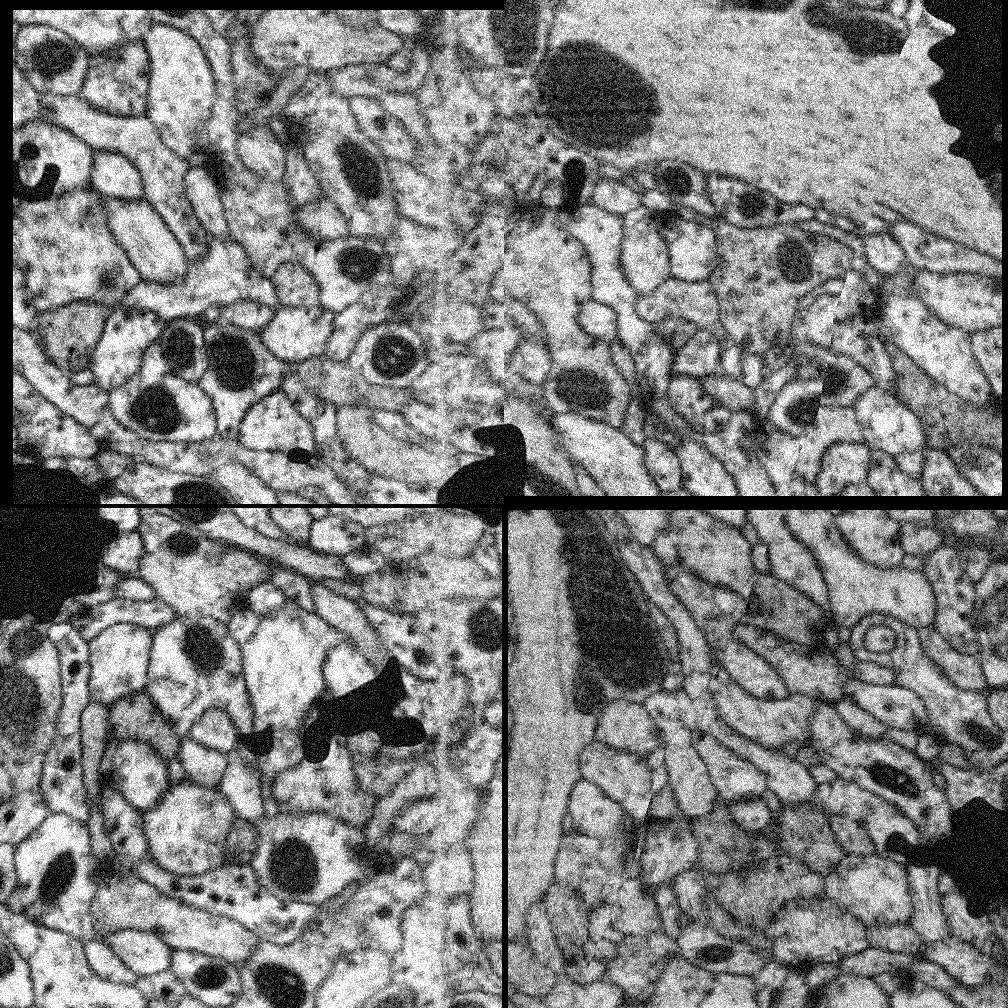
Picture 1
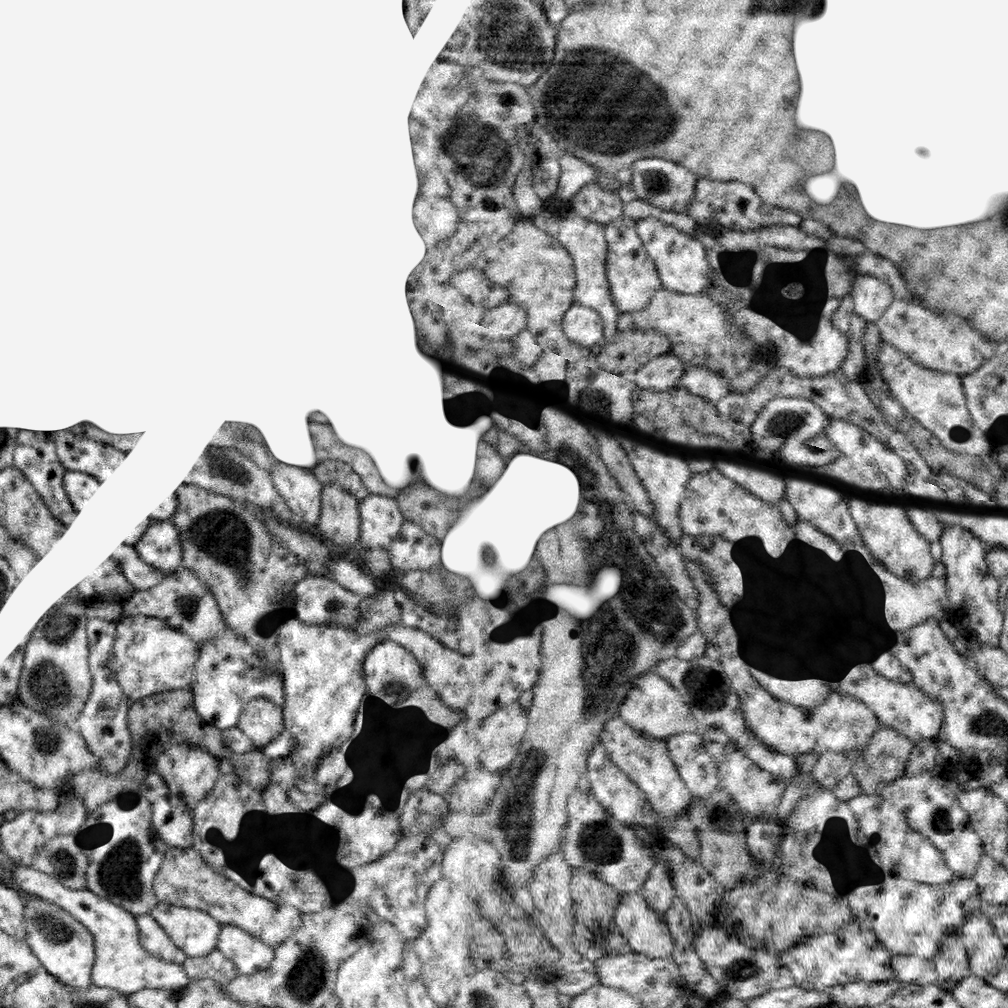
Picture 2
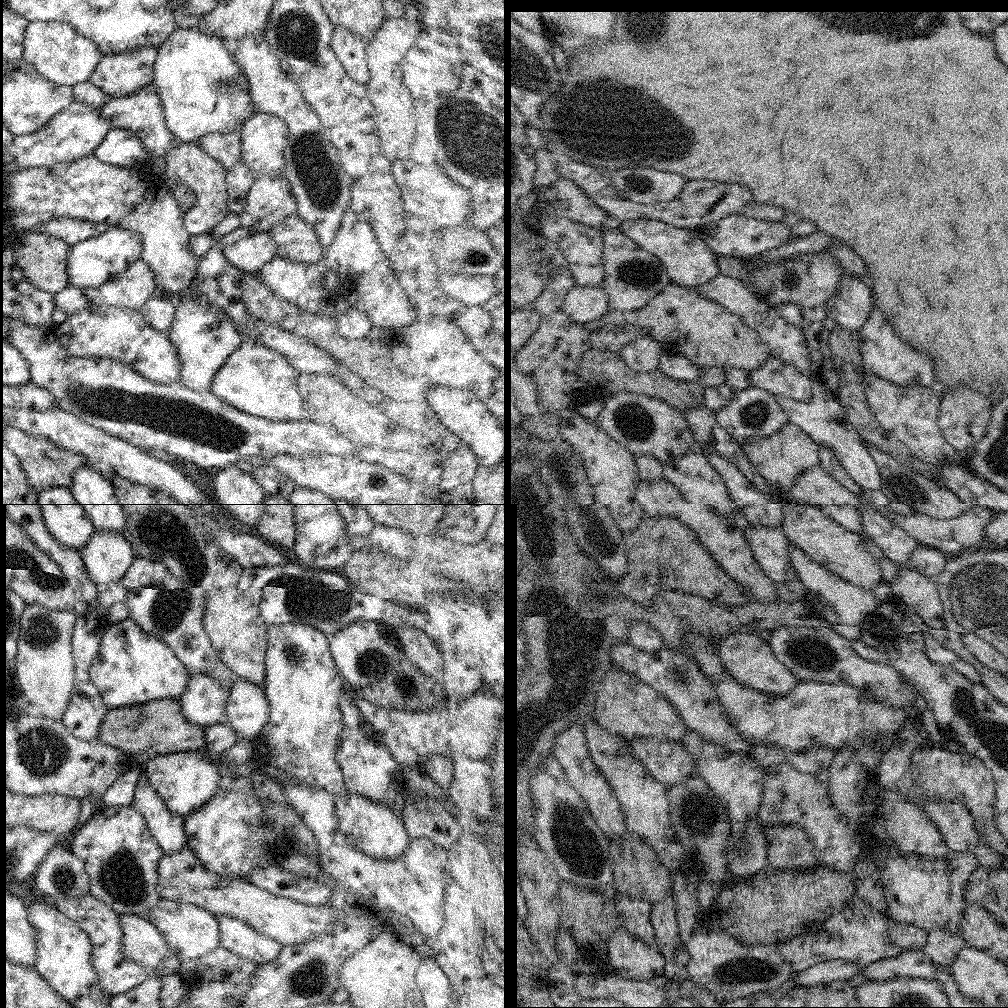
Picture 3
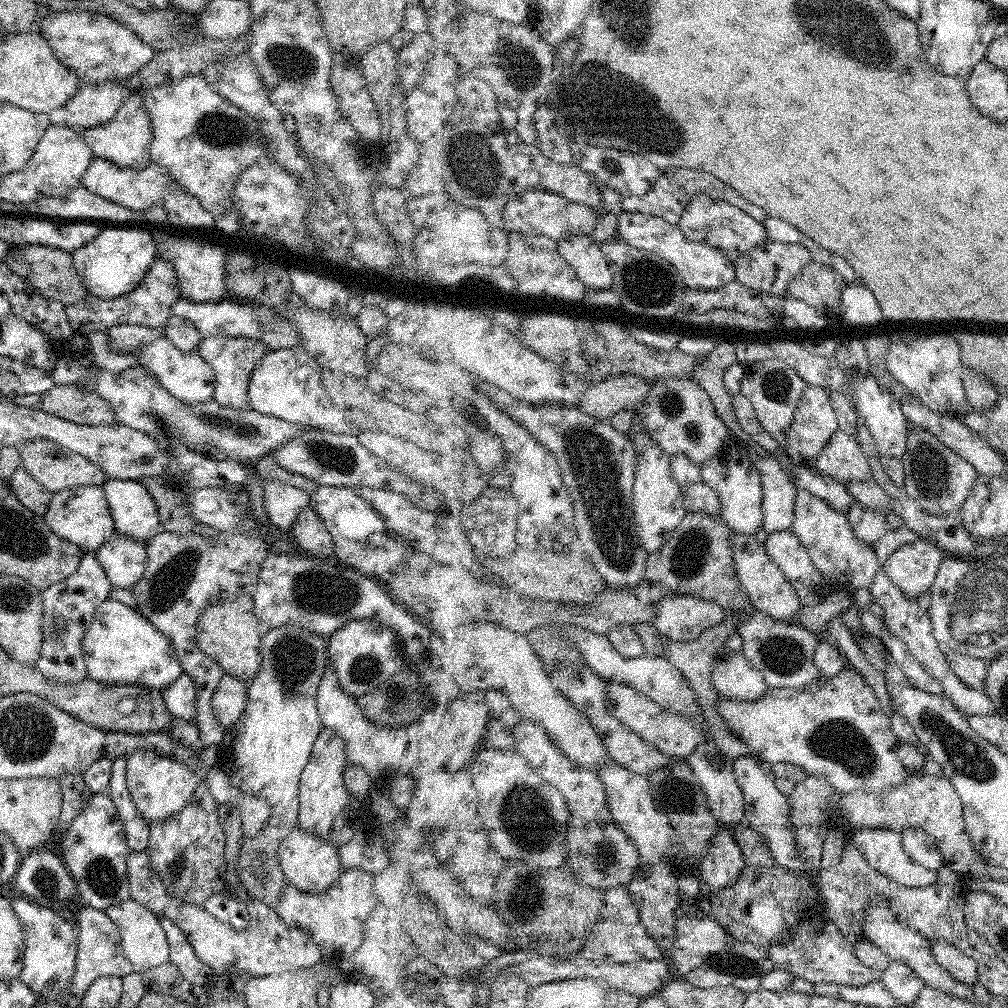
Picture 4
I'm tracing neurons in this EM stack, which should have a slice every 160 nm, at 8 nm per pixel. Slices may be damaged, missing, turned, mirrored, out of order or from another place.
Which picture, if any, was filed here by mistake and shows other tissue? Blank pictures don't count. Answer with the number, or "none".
none

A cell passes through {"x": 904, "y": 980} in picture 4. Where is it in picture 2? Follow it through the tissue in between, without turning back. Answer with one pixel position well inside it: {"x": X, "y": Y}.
{"x": 954, "y": 965}

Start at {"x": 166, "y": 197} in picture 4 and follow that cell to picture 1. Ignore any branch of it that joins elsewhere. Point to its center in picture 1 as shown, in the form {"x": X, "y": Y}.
{"x": 114, "y": 176}

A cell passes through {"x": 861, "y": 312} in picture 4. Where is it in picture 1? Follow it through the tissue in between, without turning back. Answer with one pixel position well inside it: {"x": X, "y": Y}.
{"x": 884, "y": 253}

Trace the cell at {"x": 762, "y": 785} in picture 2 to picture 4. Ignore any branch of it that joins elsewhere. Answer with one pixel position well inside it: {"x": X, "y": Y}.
{"x": 727, "y": 799}

